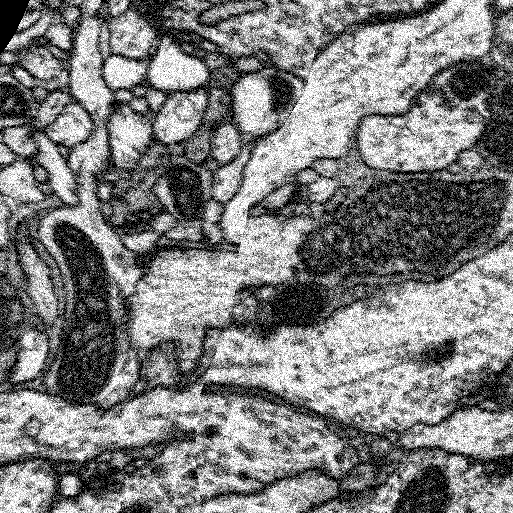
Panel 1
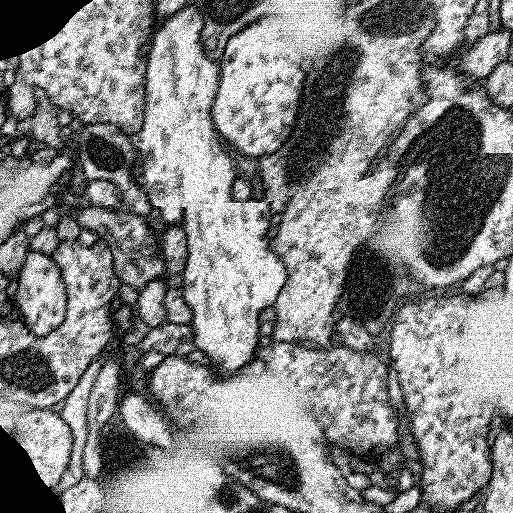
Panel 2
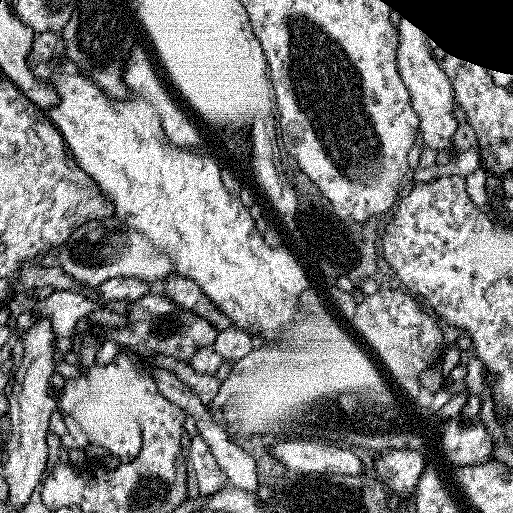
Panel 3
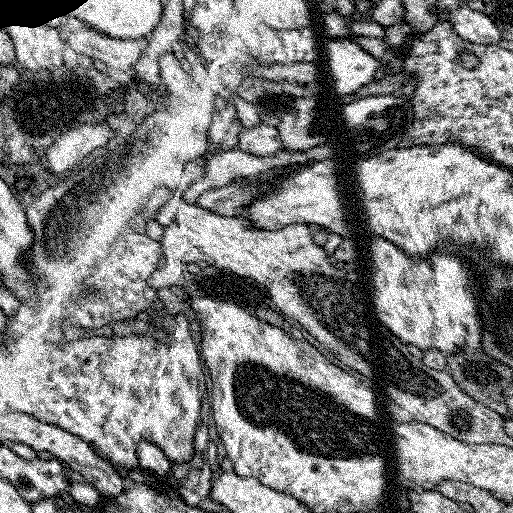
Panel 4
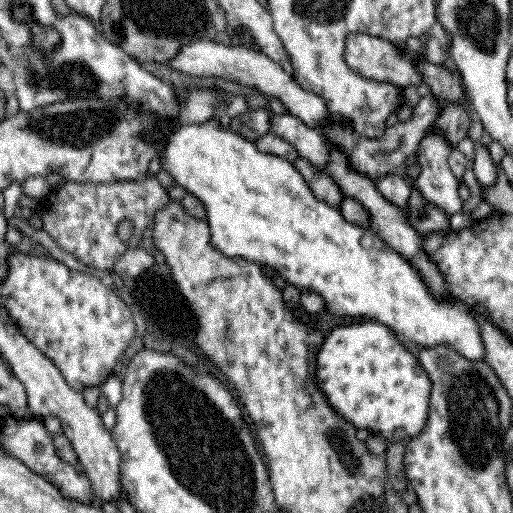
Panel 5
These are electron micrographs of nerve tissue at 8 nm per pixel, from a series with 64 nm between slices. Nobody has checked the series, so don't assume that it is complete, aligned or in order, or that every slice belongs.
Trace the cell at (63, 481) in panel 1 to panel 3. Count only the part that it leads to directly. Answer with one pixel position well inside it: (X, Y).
(470, 411)

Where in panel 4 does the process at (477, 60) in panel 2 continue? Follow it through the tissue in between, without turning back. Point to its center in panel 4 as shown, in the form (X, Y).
(431, 507)

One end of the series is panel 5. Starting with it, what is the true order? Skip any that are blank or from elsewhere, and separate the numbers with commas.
5, 2, 3, 4, 1

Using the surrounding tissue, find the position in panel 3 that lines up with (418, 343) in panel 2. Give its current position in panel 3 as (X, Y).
(410, 250)

